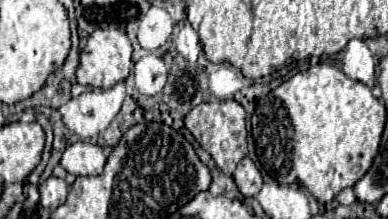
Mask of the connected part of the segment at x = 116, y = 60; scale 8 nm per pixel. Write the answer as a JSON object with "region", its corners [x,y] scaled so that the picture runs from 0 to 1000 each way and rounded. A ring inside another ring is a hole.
{"region":[[[255,128],[245,137],[224,210],[209,237],[209,292],[198,311],[198,374],[240,402],[286,402],[302,374],[317,374],[343,315],[343,210],[327,160],[327,128]]]}

